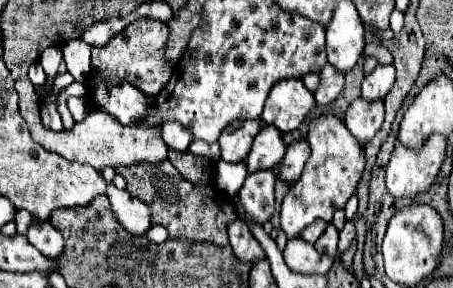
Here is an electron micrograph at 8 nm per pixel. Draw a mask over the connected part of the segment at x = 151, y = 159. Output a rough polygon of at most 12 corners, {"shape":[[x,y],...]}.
{"shape":[[16,79],[20,115],[46,151],[94,169],[160,163],[162,123],[122,125],[90,111],[50,131],[40,95]]}

